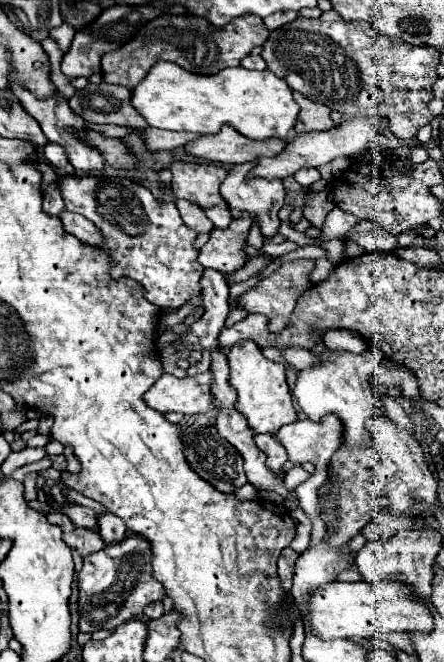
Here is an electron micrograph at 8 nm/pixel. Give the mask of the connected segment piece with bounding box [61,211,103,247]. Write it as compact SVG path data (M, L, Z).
M61 213L61 223L65 225L65 231L69 231L71 235L75 235L79 241L95 247L103 243L103 233L97 229L97 225L93 225L93 221L89 221L87 217L81 217L77 213Z

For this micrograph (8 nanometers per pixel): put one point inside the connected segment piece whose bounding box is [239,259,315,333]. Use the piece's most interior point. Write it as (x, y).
(275, 296)

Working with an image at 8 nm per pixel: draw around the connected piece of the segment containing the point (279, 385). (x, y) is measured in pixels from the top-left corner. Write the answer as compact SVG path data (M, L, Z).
M251 339L237 341L231 347L227 361L229 361L229 369L231 369L229 371L229 385L237 391L235 409L247 419L249 427L255 433L275 435L275 431L281 425L293 423L297 419L291 395L289 395L289 385L285 381L285 367L265 359L261 349L257 347L257 343L253 343Z

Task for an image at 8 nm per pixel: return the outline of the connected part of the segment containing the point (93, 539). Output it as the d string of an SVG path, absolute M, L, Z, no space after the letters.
M77 527L71 533L63 533L63 541L69 547L77 549L83 557L91 555L93 551L103 549L103 545L105 545L103 539L101 539L101 533L95 531L95 529L89 529L89 527Z

